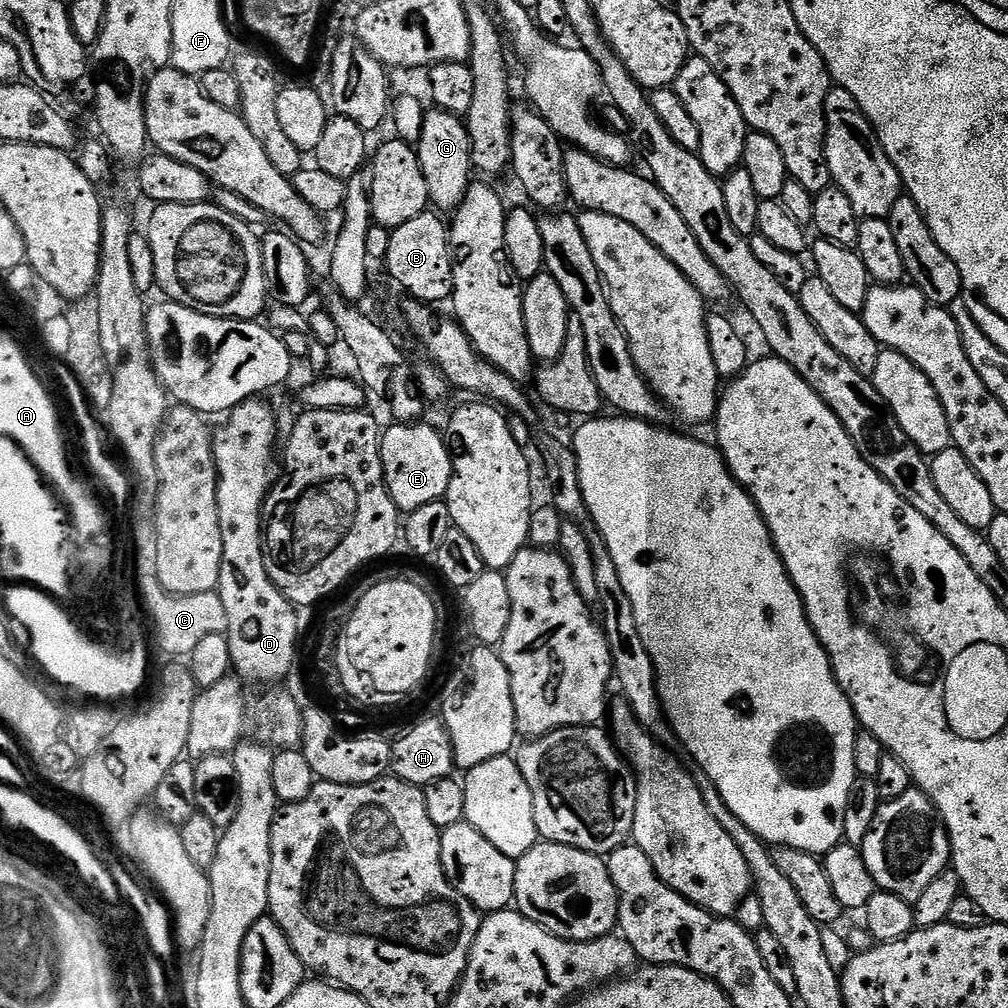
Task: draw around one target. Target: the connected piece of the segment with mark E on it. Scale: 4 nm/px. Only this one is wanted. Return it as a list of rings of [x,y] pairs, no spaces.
[[[392,422],[389,428],[383,429],[380,437],[380,453],[384,477],[390,498],[396,503],[401,513],[407,514],[418,510],[418,506],[426,506],[435,500],[444,500],[448,495],[448,487],[452,481],[452,453],[443,435],[440,436],[425,422]]]

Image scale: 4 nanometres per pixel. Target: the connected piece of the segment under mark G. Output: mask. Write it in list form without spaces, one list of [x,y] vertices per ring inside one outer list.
[[[435,106],[429,107],[422,122],[422,138],[414,147],[418,162],[422,166],[422,178],[426,178],[426,190],[431,207],[441,213],[455,213],[469,184],[474,180],[472,143],[467,123],[446,110]]]

